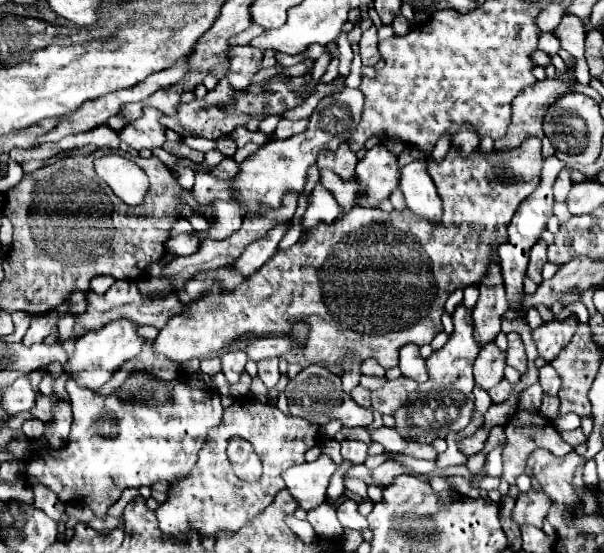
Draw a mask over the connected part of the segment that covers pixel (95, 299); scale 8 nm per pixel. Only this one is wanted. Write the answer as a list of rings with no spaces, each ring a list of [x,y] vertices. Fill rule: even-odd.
[[[116,280],[116,282],[108,288],[108,292],[104,292],[104,294],[88,292],[88,302],[90,302],[90,308],[88,308],[84,314],[78,314],[78,316],[76,316],[74,336],[82,336],[84,332],[98,330],[98,328],[102,328],[104,324],[108,324],[110,320],[118,320],[118,318],[130,318],[130,320],[134,320],[136,324],[150,324],[150,326],[154,326],[154,328],[162,328],[172,316],[178,316],[180,312],[186,312],[186,310],[188,310],[188,304],[182,302],[176,292],[170,292],[168,296],[156,296],[156,298],[152,298],[152,300],[142,298],[142,296],[138,294],[138,290],[132,288],[132,280]]]

